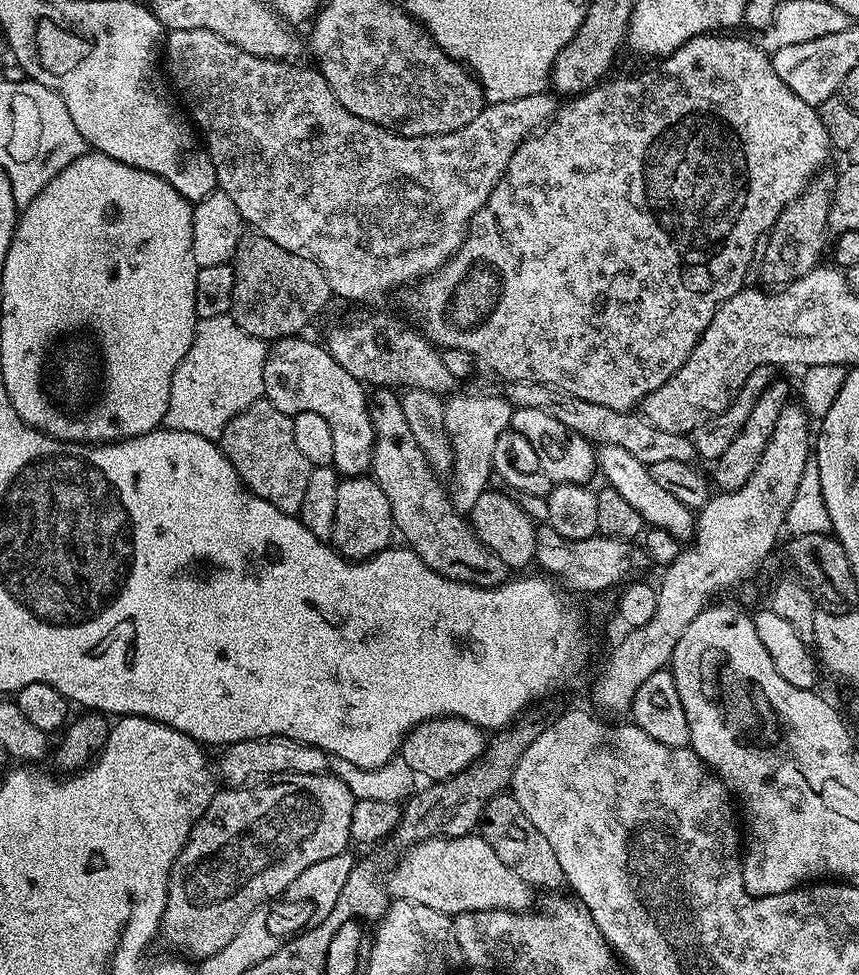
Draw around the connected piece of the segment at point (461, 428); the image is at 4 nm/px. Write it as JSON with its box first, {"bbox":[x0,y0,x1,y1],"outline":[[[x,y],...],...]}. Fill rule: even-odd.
{"bbox":[444,392,514,513],"outline":[[[468,392],[465,396],[452,394],[447,397],[444,405],[444,425],[448,431],[448,440],[452,443],[452,466],[450,477],[452,476],[452,492],[450,488],[450,499],[461,513],[471,513],[474,502],[489,487],[488,479],[493,479],[492,459],[494,458],[494,442],[503,432],[509,431],[514,411],[512,403],[507,395],[495,396],[492,392]]]}

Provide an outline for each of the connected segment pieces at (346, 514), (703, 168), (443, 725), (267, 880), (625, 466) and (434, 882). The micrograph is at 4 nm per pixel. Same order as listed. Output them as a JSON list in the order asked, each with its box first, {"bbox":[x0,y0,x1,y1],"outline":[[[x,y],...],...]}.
[{"bbox":[331,475,394,560],"outline":[[[367,475],[341,479],[338,503],[334,509],[334,530],[331,545],[345,560],[369,560],[393,543],[394,525],[390,498],[382,494],[375,480]]]},{"bbox":[408,34,830,412],"outline":[[[736,34],[692,36],[690,42],[686,42],[678,51],[673,52],[661,63],[664,65],[657,72],[644,72],[641,76],[630,77],[629,80],[616,80],[613,84],[604,82],[589,89],[587,92],[576,96],[572,101],[565,103],[568,105],[565,108],[563,105],[543,128],[524,140],[522,146],[518,150],[514,150],[514,158],[510,158],[510,166],[504,171],[504,177],[494,186],[490,198],[486,198],[486,202],[480,207],[478,214],[474,214],[472,223],[468,226],[468,237],[462,242],[459,250],[437,272],[432,272],[423,277],[411,289],[413,292],[408,296],[408,308],[412,311],[413,318],[416,319],[414,324],[420,335],[427,338],[433,346],[440,350],[445,348],[466,350],[470,355],[475,356],[483,367],[485,364],[490,371],[497,372],[504,379],[504,382],[525,380],[535,384],[545,384],[551,388],[557,388],[559,392],[570,394],[574,398],[582,398],[586,402],[592,402],[598,406],[608,406],[610,410],[618,412],[632,412],[635,409],[635,404],[637,407],[650,393],[658,390],[658,386],[662,386],[662,382],[671,378],[684,365],[686,358],[690,358],[694,346],[700,341],[700,335],[706,330],[706,326],[710,326],[710,322],[718,309],[730,298],[734,298],[734,294],[738,294],[741,288],[745,287],[747,280],[744,279],[748,276],[748,267],[751,264],[753,267],[754,257],[757,255],[758,245],[761,243],[762,237],[772,229],[778,214],[782,214],[782,210],[786,206],[790,206],[790,202],[794,202],[794,198],[798,198],[798,194],[802,194],[802,190],[806,190],[806,186],[813,180],[816,173],[827,165],[824,163],[828,160],[828,152],[830,153],[826,129],[822,127],[822,118],[818,118],[815,107],[802,102],[802,98],[798,98],[798,94],[794,94],[794,90],[790,90],[778,78],[769,53],[761,50],[759,43],[752,41],[751,44],[748,40],[742,40],[740,37],[732,35]]]},{"bbox":[399,716,486,781],"outline":[[[442,716],[438,720],[428,720],[409,732],[401,744],[399,755],[410,766],[417,777],[425,776],[425,781],[453,780],[458,774],[467,772],[483,757],[486,747],[486,732],[457,716]]]},{"bbox":[158,772,357,958],"outline":[[[284,772],[251,786],[225,787],[217,791],[210,806],[206,806],[202,818],[198,818],[192,827],[186,846],[172,867],[166,906],[158,918],[162,940],[188,958],[218,954],[218,950],[222,950],[222,946],[226,946],[226,942],[238,934],[238,926],[242,926],[242,922],[246,922],[246,918],[250,918],[258,906],[275,901],[275,896],[283,897],[290,882],[294,882],[302,870],[314,866],[314,862],[334,858],[334,854],[346,851],[352,838],[350,824],[356,802],[357,798],[350,794],[346,782],[328,772]]]},{"bbox":[596,444,697,542],"outline":[[[609,444],[599,445],[596,451],[596,467],[599,475],[605,476],[607,487],[617,491],[641,515],[645,525],[666,530],[671,536],[681,542],[691,541],[696,534],[697,513],[687,508],[674,494],[669,494],[662,486],[657,486],[654,478],[650,478],[650,470],[647,464],[638,462],[634,454],[622,450],[620,446]]]},{"bbox":[386,834,533,917],"outline":[[[469,834],[458,838],[434,838],[423,840],[414,844],[403,853],[404,857],[392,868],[392,873],[387,873],[386,887],[392,900],[405,900],[418,902],[418,906],[430,906],[430,910],[444,912],[450,917],[455,917],[463,912],[481,912],[482,910],[506,910],[507,912],[523,912],[531,909],[533,889],[490,846],[484,837],[479,834]]]}]

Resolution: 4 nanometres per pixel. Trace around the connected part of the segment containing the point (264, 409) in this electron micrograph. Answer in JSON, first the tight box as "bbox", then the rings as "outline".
{"bbox":[218,399,314,514],"outline":[[[258,399],[225,426],[218,437],[218,443],[245,488],[249,488],[255,496],[270,502],[278,510],[289,514],[299,513],[302,498],[306,495],[306,482],[314,465],[294,443],[292,417],[278,411],[269,400]]]}

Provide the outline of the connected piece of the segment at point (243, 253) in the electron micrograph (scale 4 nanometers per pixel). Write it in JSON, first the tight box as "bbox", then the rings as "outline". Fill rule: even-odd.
{"bbox":[230,234,333,342],"outline":[[[259,234],[240,237],[231,258],[234,270],[234,302],[230,315],[246,334],[265,342],[295,337],[333,299],[330,282],[315,260],[282,250],[278,242]]]}

